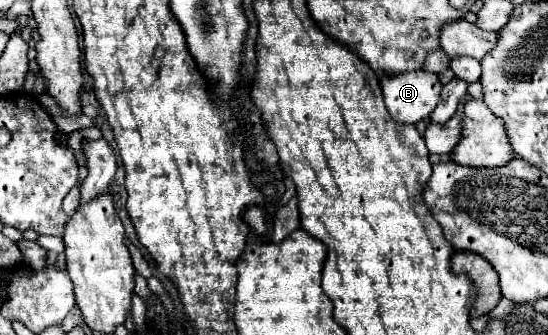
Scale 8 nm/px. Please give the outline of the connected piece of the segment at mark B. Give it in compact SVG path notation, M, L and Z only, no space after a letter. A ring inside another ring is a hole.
M425 69L393 73L393 77L381 73L379 85L391 117L397 123L407 125L429 119L429 113L437 107L441 95L441 83L437 75Z

